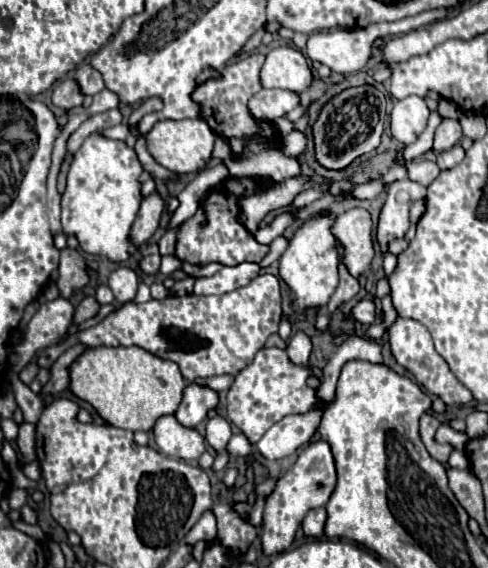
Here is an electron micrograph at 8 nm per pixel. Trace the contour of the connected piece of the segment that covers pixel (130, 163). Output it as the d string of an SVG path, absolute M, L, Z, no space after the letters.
M99 133L89 135L69 167L67 189L61 197L61 223L65 235L75 235L85 253L105 255L111 261L129 257L129 231L141 205L139 177L143 167L131 147L123 141L105 139Z

